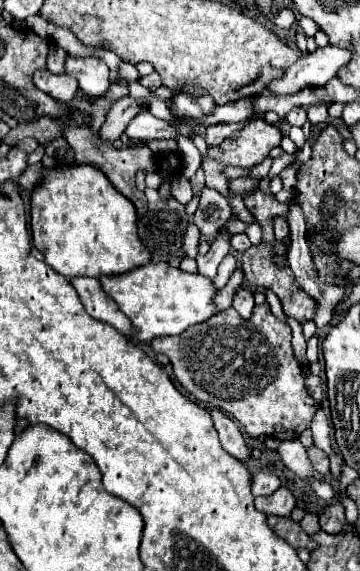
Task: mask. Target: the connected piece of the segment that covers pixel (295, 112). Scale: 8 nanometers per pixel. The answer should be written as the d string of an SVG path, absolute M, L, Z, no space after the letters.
M294 107L292 111L288 111L286 121L288 121L290 125L298 125L298 127L302 127L304 121L306 121L306 109L304 109L304 107Z

